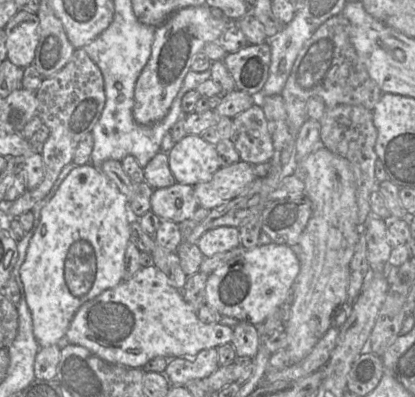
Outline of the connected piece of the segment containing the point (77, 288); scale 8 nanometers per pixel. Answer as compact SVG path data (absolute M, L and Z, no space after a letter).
M91 163L77 165L41 210L39 224L20 267L20 278L32 316L33 333L41 348L57 345L65 340L77 310L85 302L123 281L125 252L131 239L131 223L129 198L120 192L100 168Z

